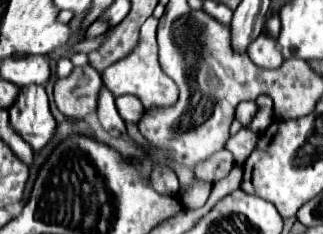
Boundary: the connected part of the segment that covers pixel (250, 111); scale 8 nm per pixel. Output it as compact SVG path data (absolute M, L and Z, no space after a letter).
M242 102L242 104L236 108L236 120L246 128L246 126L252 122L252 118L256 116L256 110L258 110L256 102Z

